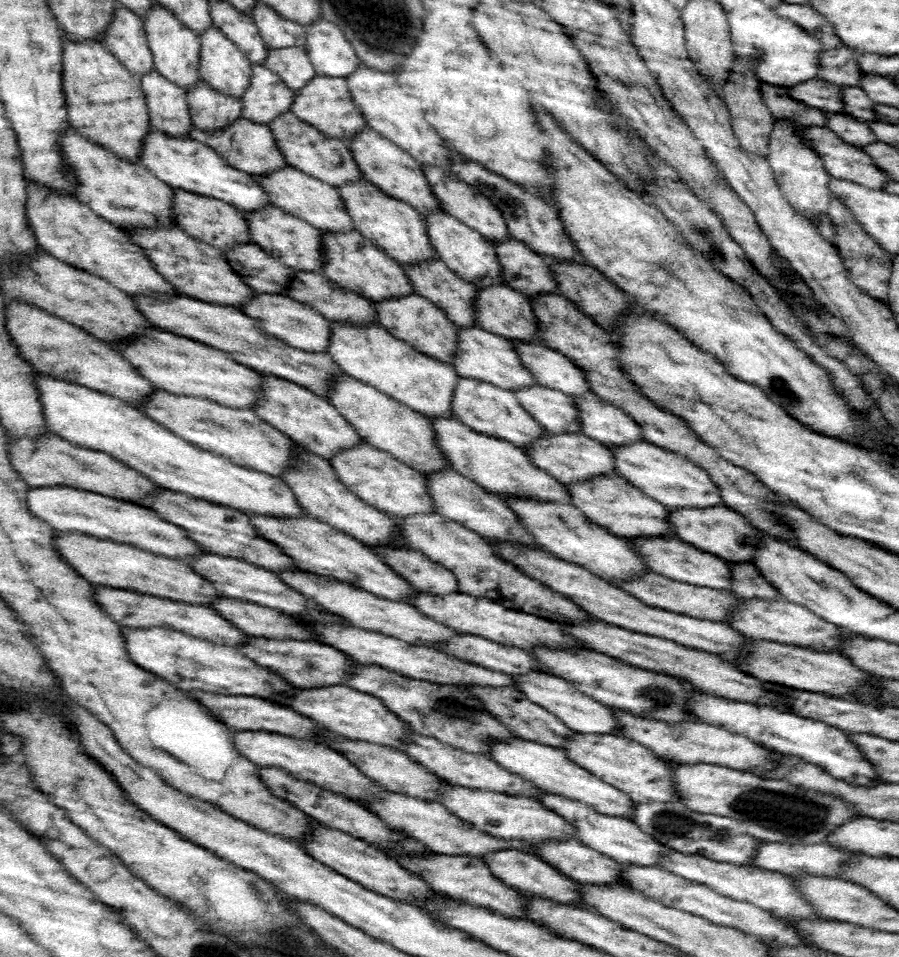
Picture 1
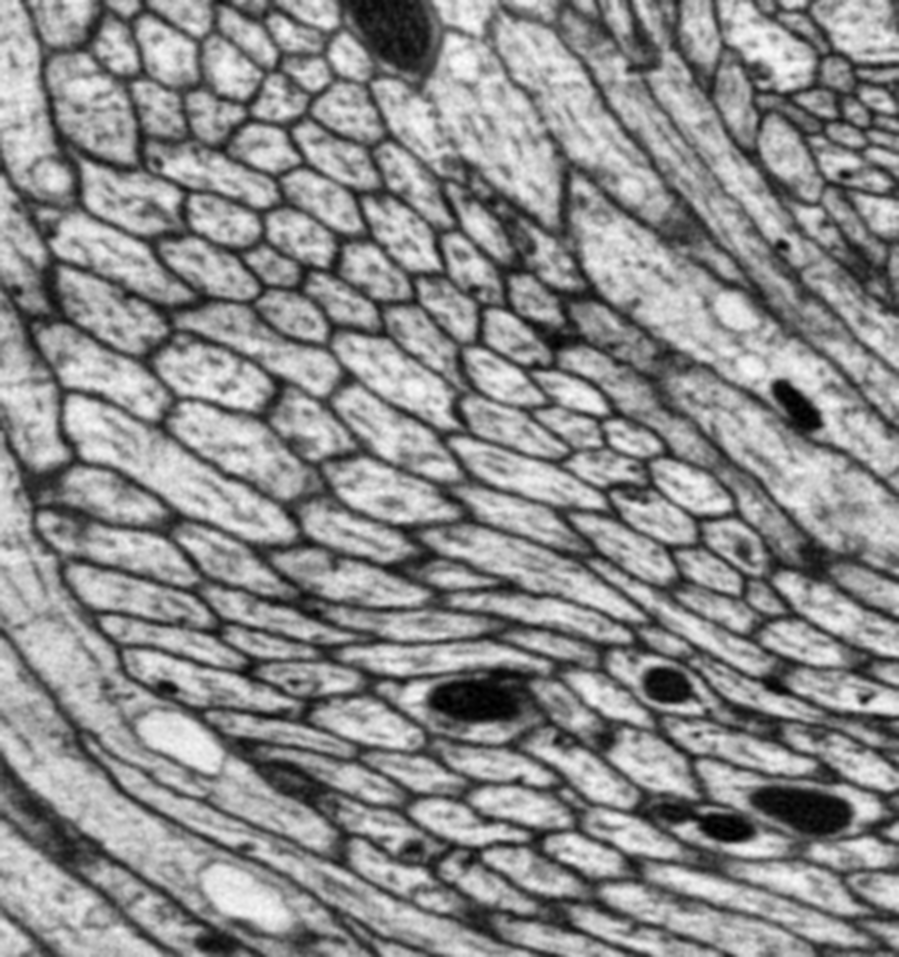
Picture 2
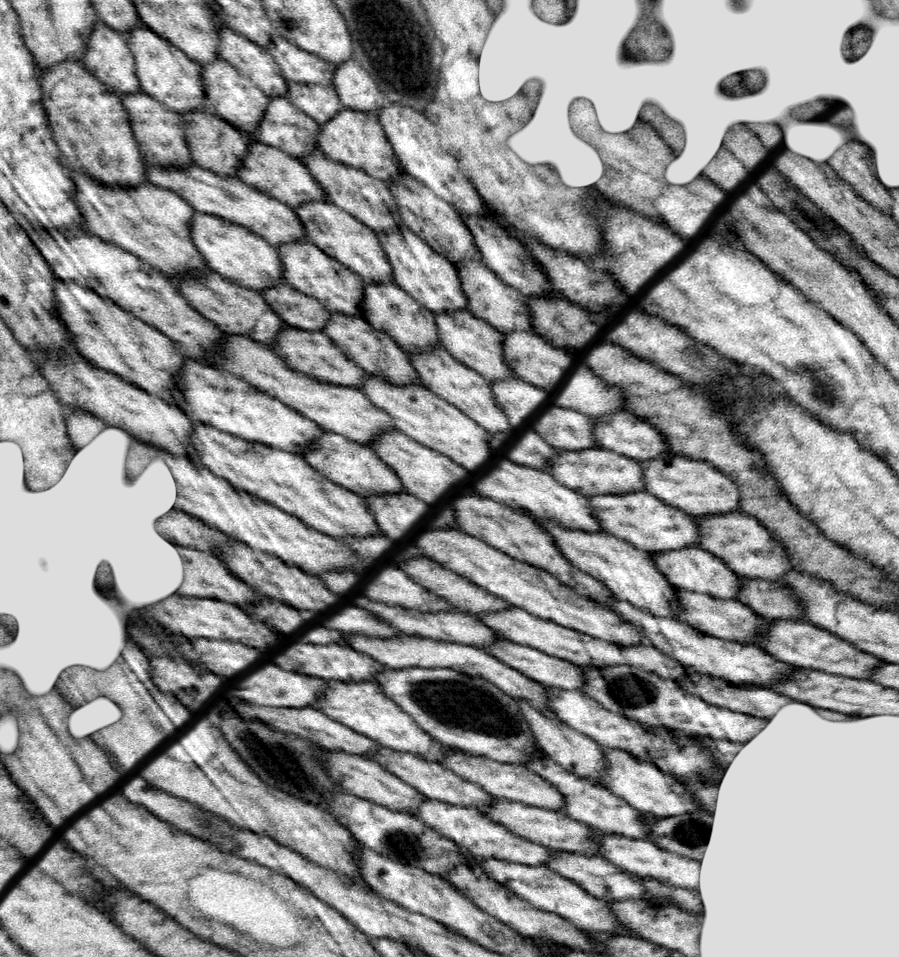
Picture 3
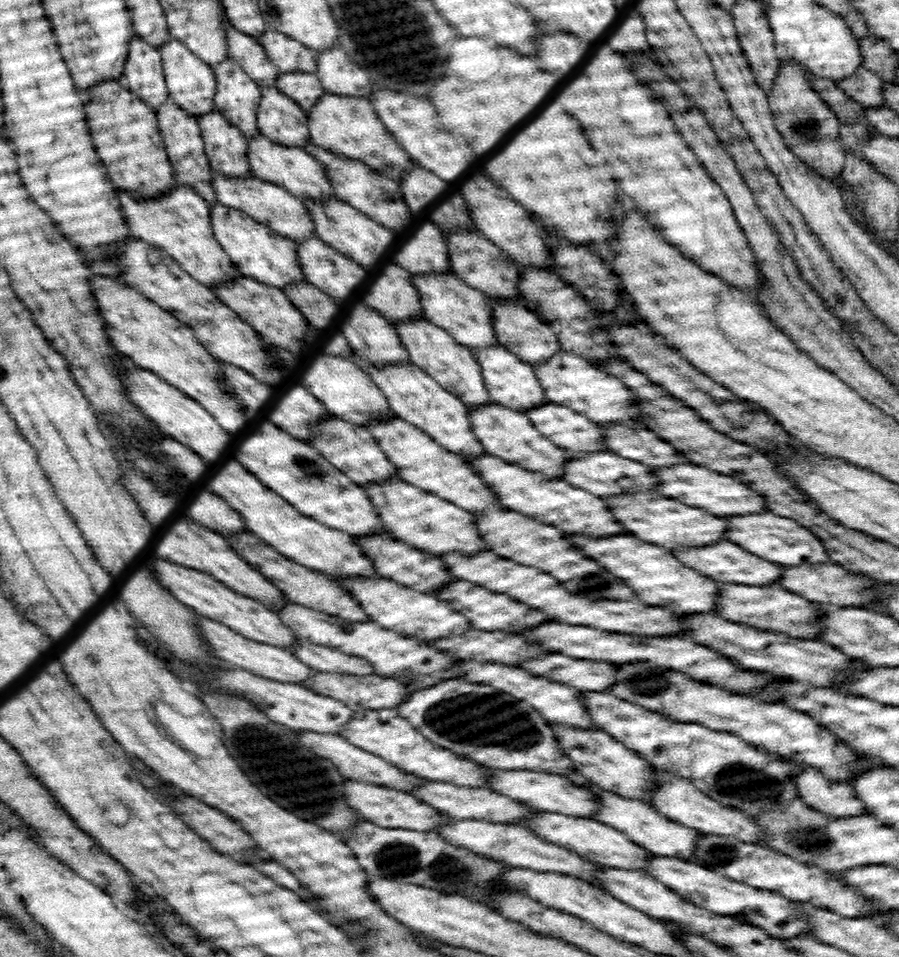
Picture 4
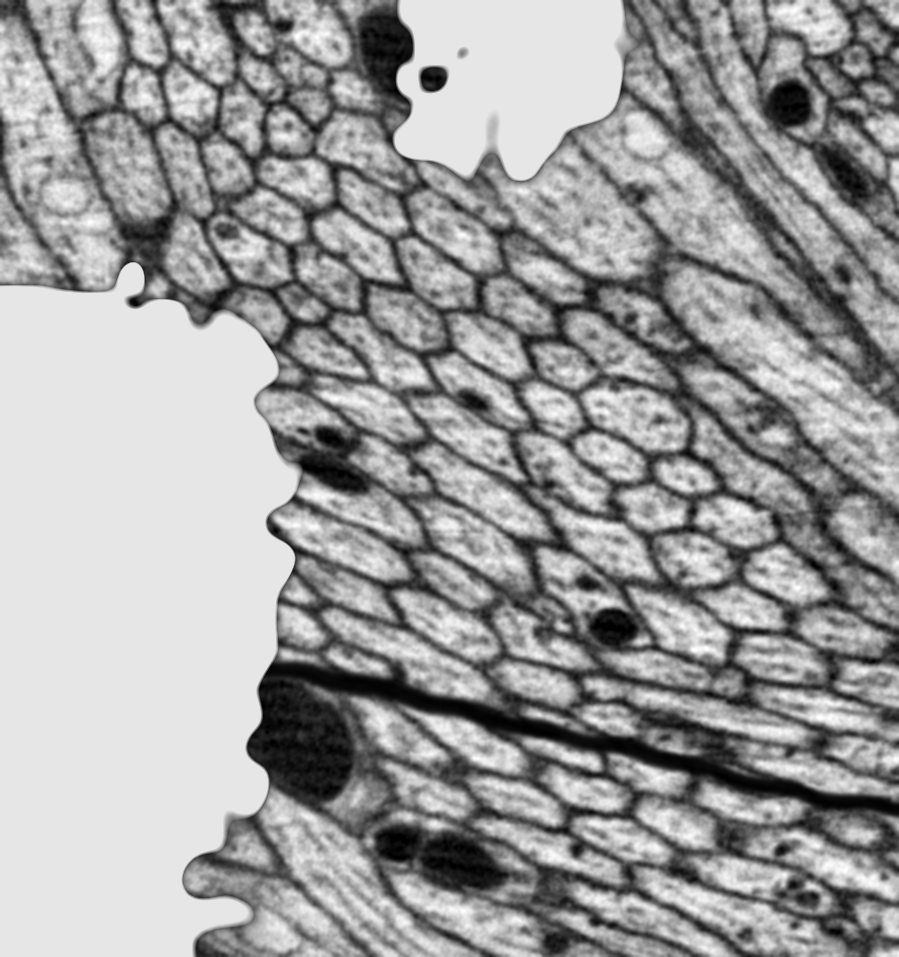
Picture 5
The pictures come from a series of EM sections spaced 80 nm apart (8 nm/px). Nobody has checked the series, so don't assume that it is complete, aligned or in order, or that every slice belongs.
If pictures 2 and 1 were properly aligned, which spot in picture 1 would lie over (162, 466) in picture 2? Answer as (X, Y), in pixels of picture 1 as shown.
(164, 455)

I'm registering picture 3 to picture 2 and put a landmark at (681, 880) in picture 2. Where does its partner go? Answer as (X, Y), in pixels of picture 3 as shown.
(654, 888)

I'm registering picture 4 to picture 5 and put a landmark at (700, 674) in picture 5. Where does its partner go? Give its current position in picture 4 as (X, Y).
(700, 632)

